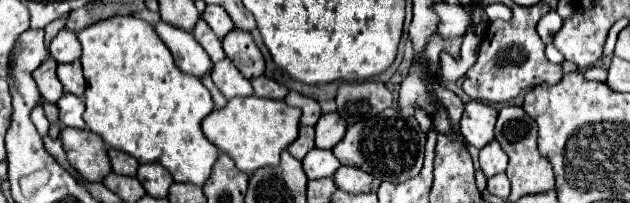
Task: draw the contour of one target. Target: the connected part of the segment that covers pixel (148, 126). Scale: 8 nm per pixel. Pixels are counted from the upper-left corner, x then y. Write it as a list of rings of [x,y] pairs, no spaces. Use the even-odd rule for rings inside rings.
[[[112,16],[78,32],[86,78],[84,122],[102,140],[142,162],[162,164],[176,182],[202,186],[218,158],[218,148],[206,140],[200,122],[214,110],[206,86],[184,74],[154,32],[136,16]]]

